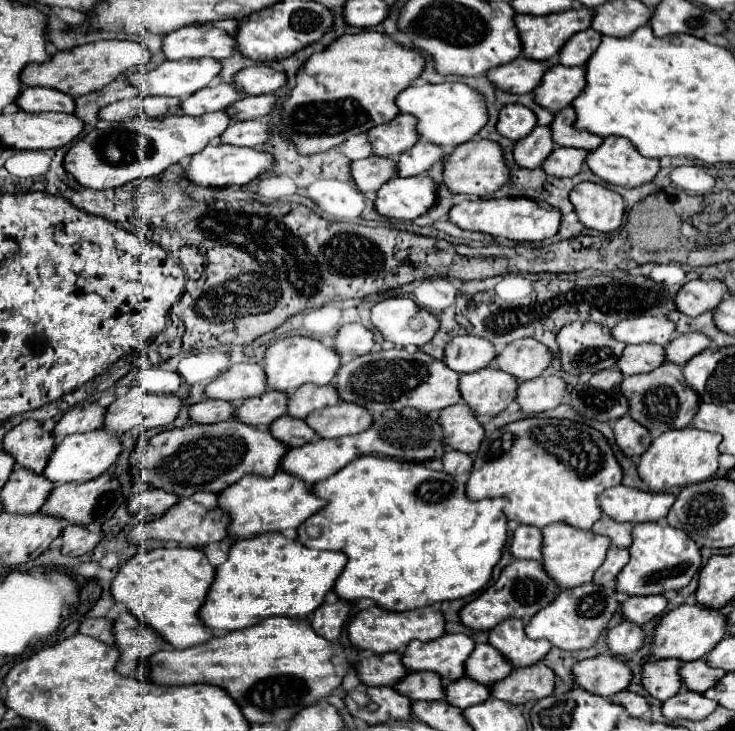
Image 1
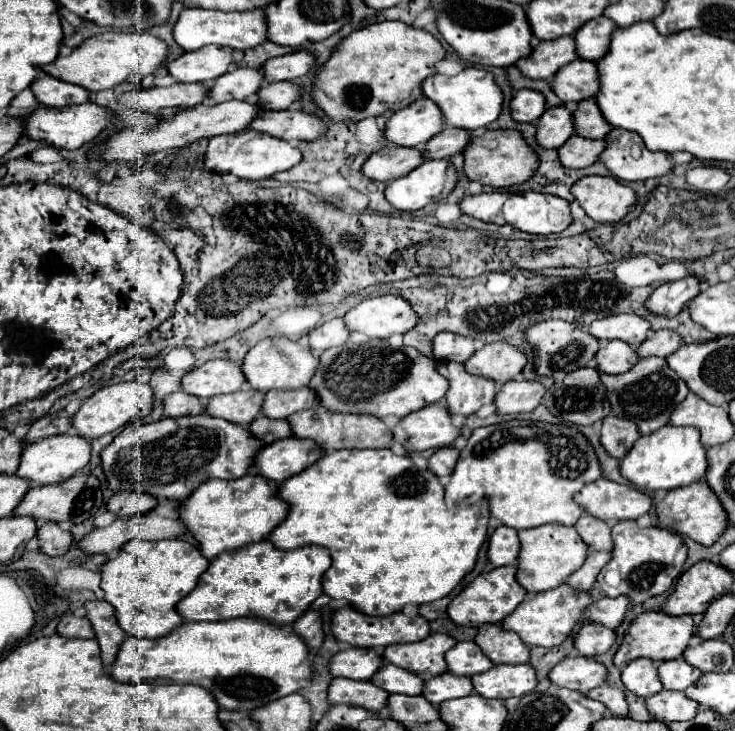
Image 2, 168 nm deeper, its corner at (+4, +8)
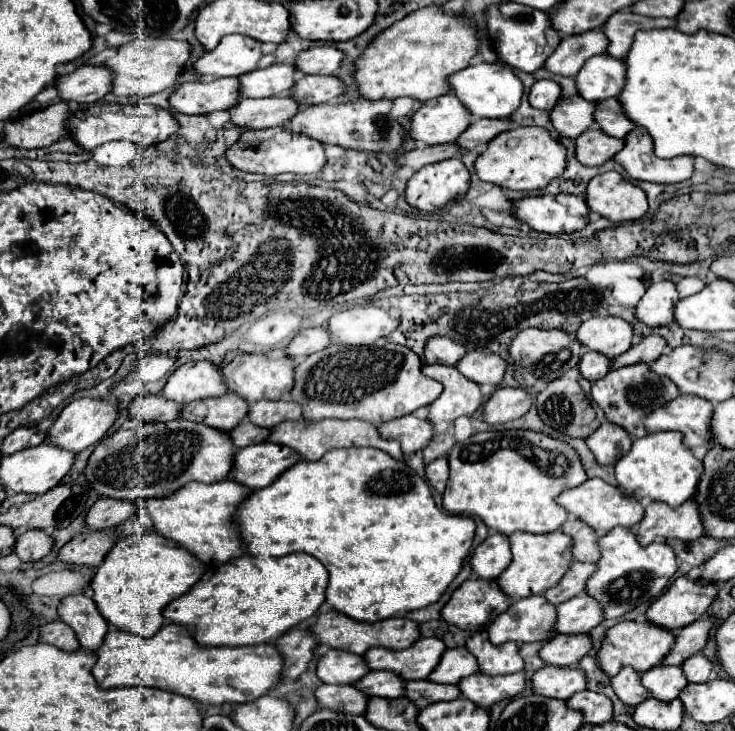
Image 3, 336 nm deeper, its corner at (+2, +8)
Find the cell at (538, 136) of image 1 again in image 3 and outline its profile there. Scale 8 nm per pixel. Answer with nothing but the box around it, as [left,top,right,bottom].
[551,95,597,137]

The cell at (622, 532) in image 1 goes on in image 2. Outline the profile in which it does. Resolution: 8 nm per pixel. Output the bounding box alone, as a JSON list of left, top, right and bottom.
[575,515,613,551]

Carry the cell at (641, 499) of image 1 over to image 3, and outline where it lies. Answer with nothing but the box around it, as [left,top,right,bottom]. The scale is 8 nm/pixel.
[555,479,643,535]

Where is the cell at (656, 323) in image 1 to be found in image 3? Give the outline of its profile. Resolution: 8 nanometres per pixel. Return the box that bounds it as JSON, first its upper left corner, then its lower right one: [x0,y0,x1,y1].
[575,317,633,359]

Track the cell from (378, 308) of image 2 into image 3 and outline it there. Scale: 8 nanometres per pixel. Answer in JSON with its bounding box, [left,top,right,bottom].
[327,305,397,345]

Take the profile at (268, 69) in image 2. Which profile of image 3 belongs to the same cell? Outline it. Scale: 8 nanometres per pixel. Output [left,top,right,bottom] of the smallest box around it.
[293,47,345,75]

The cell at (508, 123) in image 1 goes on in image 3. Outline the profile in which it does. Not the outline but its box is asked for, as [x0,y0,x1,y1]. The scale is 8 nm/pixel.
[529,79,561,111]

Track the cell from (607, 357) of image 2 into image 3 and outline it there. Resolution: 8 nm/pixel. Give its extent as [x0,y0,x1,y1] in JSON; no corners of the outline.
[577,351,609,383]

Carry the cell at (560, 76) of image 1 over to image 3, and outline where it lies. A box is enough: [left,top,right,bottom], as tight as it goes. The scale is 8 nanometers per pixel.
[575,53,627,101]

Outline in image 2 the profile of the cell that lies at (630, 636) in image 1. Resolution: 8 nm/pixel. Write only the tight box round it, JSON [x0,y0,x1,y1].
[575,623,617,657]

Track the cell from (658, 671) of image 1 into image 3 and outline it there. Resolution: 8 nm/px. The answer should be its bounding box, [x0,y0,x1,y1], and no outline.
[611,667,649,707]

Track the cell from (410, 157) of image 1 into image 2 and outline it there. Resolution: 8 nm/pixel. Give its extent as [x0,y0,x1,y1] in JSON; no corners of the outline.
[421,127,471,161]

